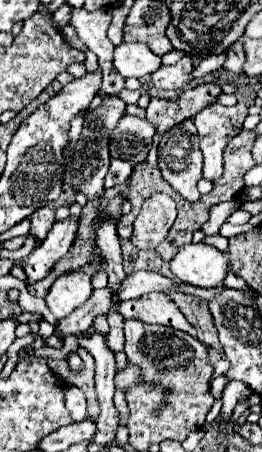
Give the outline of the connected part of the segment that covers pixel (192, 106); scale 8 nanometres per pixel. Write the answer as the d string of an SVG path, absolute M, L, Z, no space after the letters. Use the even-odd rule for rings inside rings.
M210 82L182 92L176 100L152 98L146 108L146 120L156 128L156 136L162 136L170 128L174 128L174 124L182 124L182 120L194 118L202 108L216 102L220 94L222 88Z

